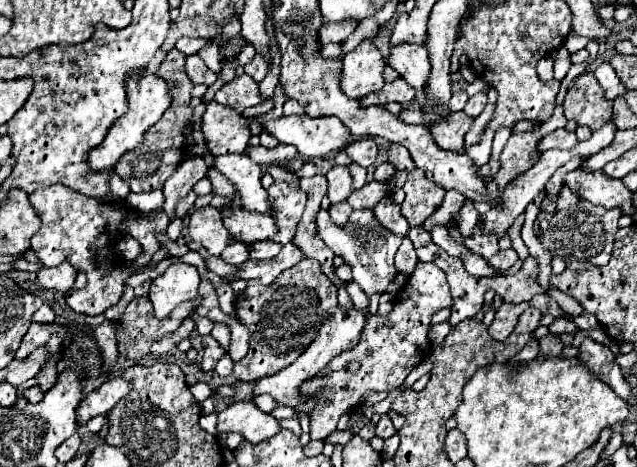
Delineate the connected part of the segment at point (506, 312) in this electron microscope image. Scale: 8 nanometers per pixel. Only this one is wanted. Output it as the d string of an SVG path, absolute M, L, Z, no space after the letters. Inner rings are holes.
M525 302L525 304L503 304L503 306L495 312L493 324L487 328L489 334L491 334L491 338L495 338L495 340L505 340L505 338L513 332L513 328L515 328L515 324L517 324L517 318L521 316L521 312L525 312L525 308L529 308L527 302Z

